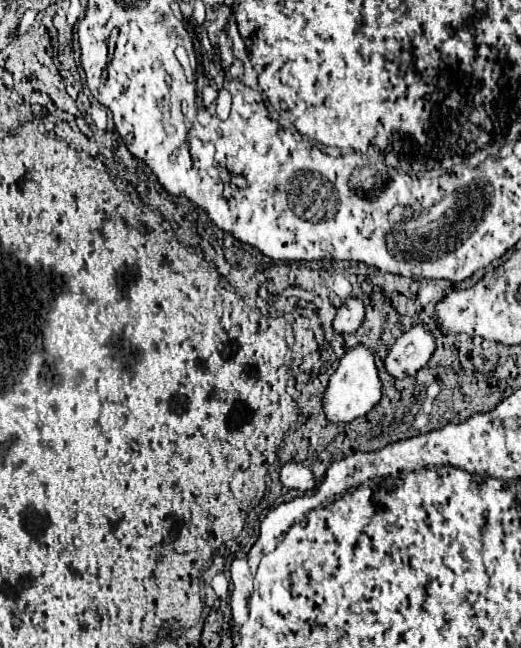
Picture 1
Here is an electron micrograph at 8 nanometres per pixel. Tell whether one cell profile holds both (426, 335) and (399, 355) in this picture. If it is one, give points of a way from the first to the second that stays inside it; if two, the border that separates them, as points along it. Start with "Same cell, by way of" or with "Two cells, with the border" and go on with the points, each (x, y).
Same cell, by way of (404, 341)

